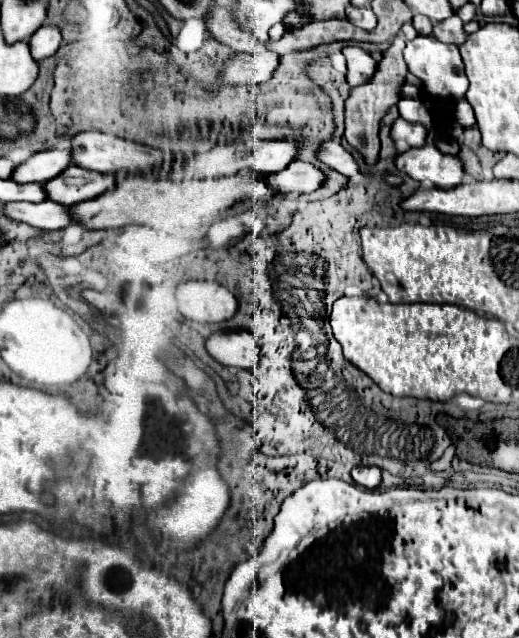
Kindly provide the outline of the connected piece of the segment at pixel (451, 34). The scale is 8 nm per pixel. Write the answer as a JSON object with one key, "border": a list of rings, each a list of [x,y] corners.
{"border":[[[452,16],[452,18],[448,18],[444,22],[438,22],[434,26],[434,36],[440,42],[454,42],[458,46],[460,42],[466,40],[466,32],[462,30],[462,26],[464,26],[464,22],[458,16]]]}

